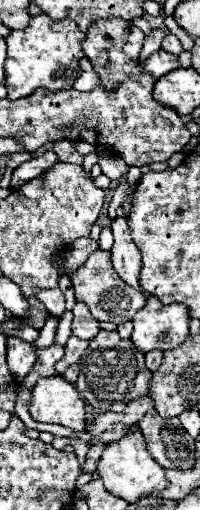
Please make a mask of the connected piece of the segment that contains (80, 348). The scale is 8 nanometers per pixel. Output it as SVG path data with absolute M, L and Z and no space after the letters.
M71 336L71 338L67 340L67 344L65 344L65 356L63 356L63 360L55 366L57 374L63 374L67 366L79 362L81 356L83 356L83 352L85 352L85 348L87 348L87 340L81 340L81 338L77 338L77 336Z

